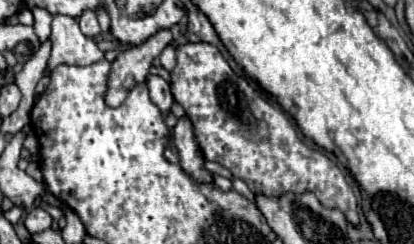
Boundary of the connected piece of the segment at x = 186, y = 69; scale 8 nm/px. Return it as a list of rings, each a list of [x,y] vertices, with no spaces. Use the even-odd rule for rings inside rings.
[[[210,43],[176,47],[172,95],[186,109],[194,125],[196,143],[208,161],[216,161],[242,179],[252,193],[282,197],[284,193],[314,193],[324,207],[340,209],[346,221],[358,227],[358,203],[342,171],[324,153],[304,145],[284,111],[272,107],[246,79],[234,75],[222,53]]]

